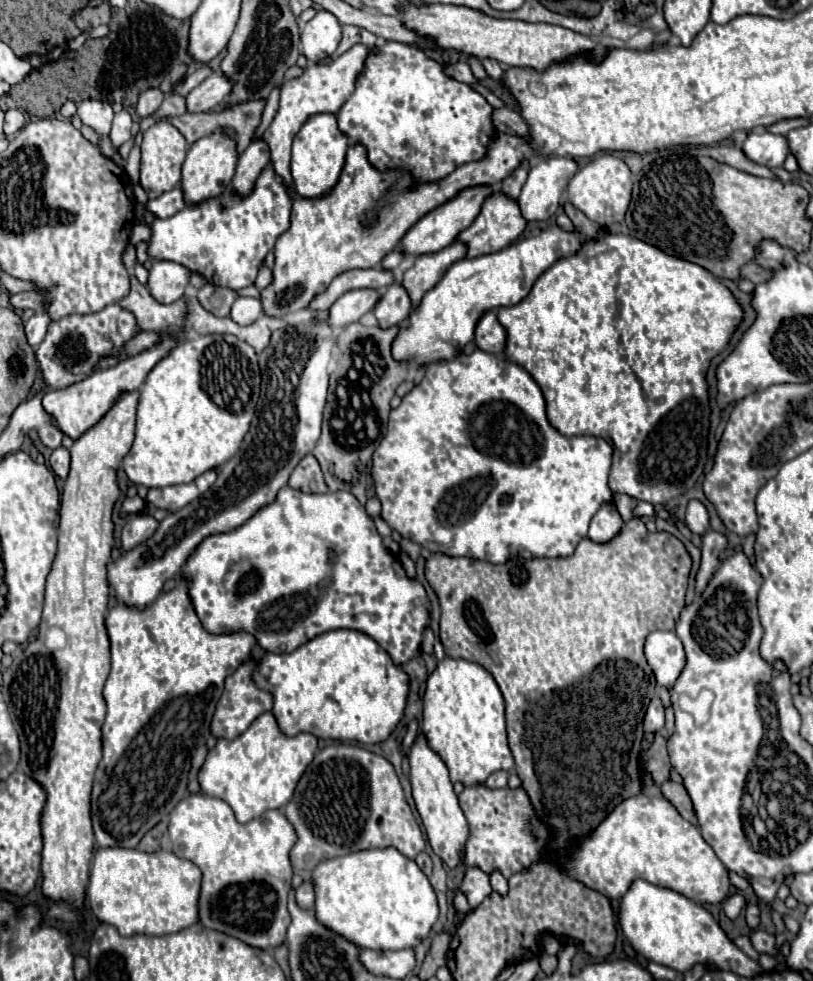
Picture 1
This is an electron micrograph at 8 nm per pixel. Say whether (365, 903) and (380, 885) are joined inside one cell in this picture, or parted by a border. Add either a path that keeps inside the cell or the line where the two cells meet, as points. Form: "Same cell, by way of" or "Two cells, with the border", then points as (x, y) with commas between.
Same cell, by way of (374, 895)

